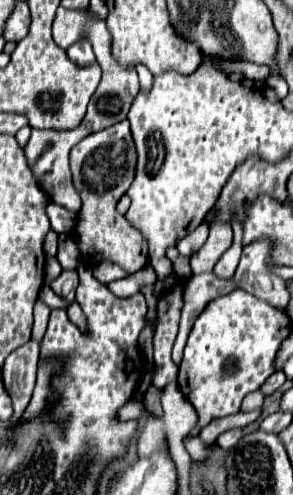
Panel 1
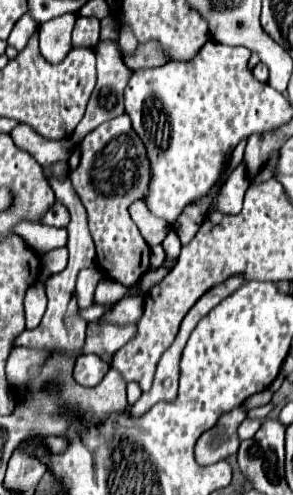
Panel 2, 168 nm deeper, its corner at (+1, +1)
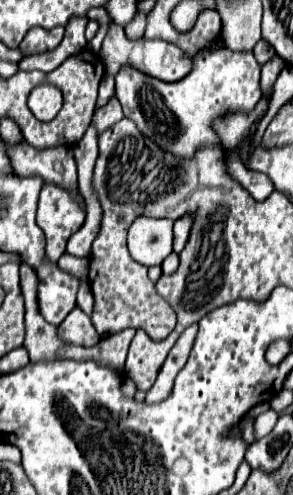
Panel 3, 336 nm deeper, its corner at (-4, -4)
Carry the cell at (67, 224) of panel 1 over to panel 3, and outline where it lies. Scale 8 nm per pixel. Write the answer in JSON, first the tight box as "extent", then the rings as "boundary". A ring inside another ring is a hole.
{"extent":[38,184,86,262],"boundary":[[[44,184],[38,202],[38,226],[46,234],[46,256],[56,262],[64,250],[68,238],[84,224],[86,210],[78,204],[76,196],[62,186]]]}

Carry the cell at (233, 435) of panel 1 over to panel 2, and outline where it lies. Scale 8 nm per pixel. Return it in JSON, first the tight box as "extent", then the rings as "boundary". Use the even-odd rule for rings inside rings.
{"extent":[239,419,261,439],"boundary":[[[245,419],[241,425],[239,425],[239,439],[249,439],[251,435],[255,435],[255,431],[261,427],[261,421],[259,419]]]}

